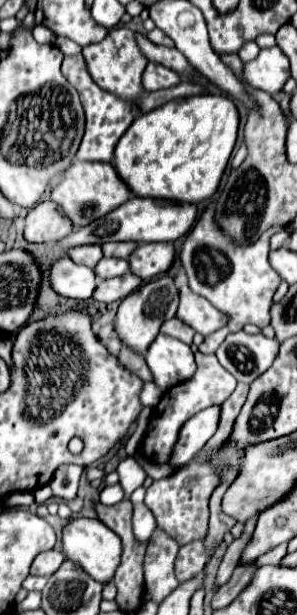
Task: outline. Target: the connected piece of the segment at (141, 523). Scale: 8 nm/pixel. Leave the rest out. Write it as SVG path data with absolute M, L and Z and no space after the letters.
M140 486L138 490L134 490L130 502L133 506L132 525L133 532L136 534L138 542L148 542L148 538L152 536L152 530L156 528L156 520L150 508L144 504L144 488Z

